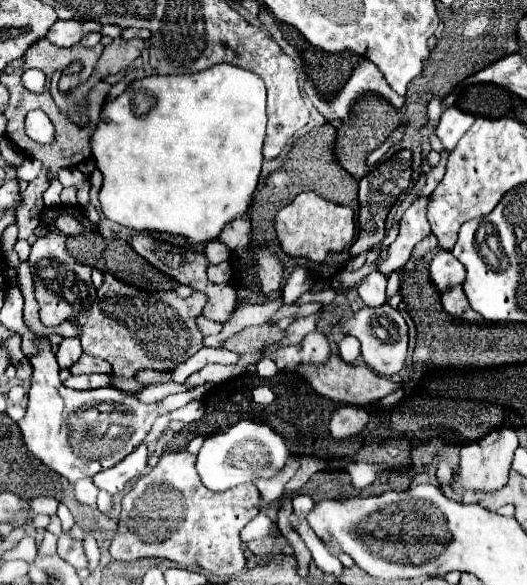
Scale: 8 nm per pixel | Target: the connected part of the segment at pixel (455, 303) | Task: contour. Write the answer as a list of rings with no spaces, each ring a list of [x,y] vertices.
[[[460,285],[444,291],[444,295],[442,295],[442,307],[450,315],[454,315],[454,317],[460,317],[460,319],[466,319],[466,321],[482,321],[482,315],[476,313],[468,305],[468,299],[466,299],[466,295],[464,295]]]

